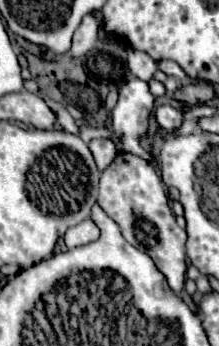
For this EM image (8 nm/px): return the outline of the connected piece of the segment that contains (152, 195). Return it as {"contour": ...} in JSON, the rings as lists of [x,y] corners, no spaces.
{"contour":[[[127,152],[117,154],[115,160],[109,164],[109,168],[101,174],[99,206],[107,212],[109,218],[117,222],[123,238],[137,250],[145,252],[155,262],[159,272],[167,278],[171,292],[181,294],[187,270],[187,256],[185,256],[187,232],[177,226],[175,216],[169,208],[163,182],[159,180],[155,168],[139,156]]]}

